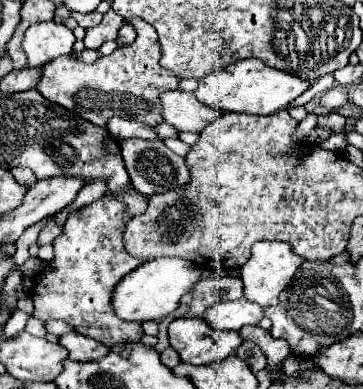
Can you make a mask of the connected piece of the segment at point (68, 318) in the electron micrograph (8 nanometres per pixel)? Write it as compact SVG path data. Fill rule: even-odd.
M105 195L69 215L63 233L53 241L55 259L49 263L51 271L39 275L39 281L31 291L35 305L33 315L37 319L61 319L73 325L81 335L93 337L107 347L141 340L144 335L141 323L119 319L111 305L111 293L115 291L115 285L127 273L143 265L143 259L129 255L125 249L123 231L127 221L127 205L111 195Z

